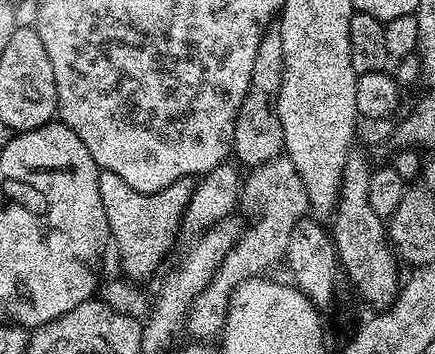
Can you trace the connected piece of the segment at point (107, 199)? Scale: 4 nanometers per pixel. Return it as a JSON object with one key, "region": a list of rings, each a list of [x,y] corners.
{"region":[[[99,170],[97,190],[108,218],[111,242],[116,245],[123,273],[129,280],[144,281],[161,263],[174,243],[176,233],[181,230],[181,223],[186,214],[191,195],[197,185],[195,177],[181,177],[154,193],[142,193],[129,186],[114,171]]]}

